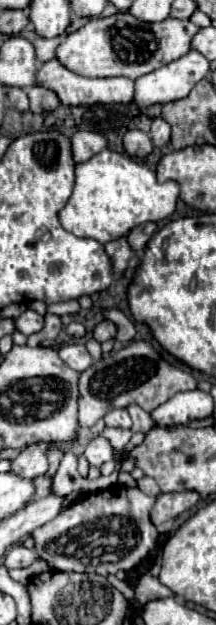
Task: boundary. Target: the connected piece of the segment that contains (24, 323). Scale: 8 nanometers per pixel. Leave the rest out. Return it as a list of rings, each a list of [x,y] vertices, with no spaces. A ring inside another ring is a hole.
[[[27,310],[23,312],[19,318],[17,318],[17,330],[23,332],[23,334],[35,334],[35,332],[41,332],[45,326],[45,316],[41,316],[39,312],[35,310]]]

